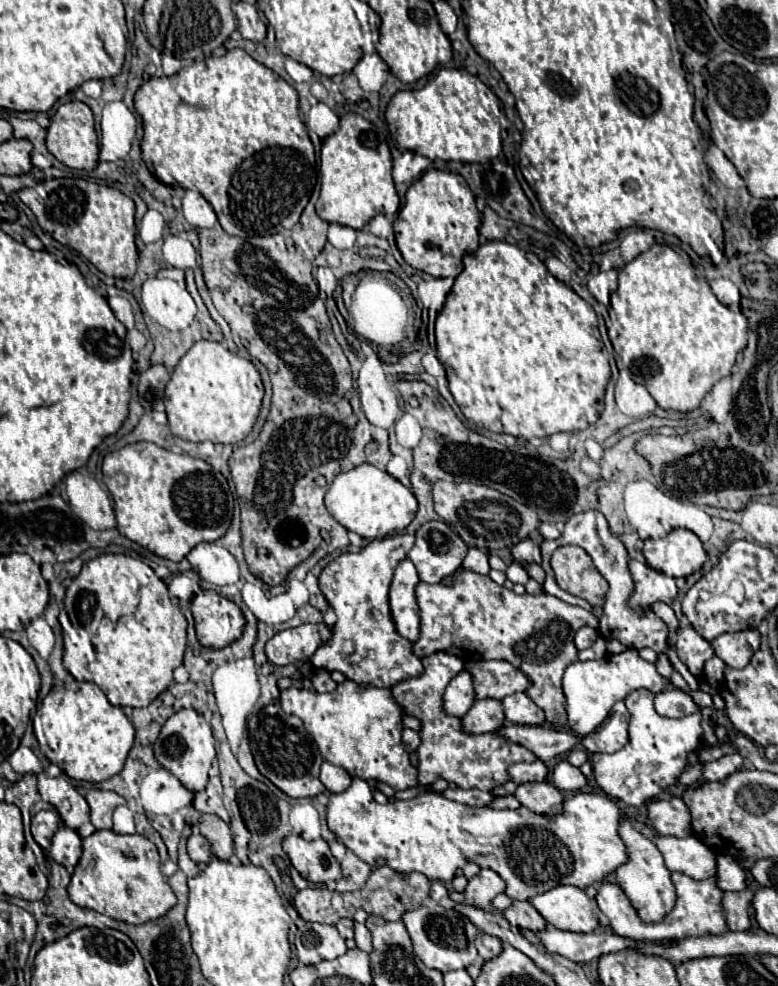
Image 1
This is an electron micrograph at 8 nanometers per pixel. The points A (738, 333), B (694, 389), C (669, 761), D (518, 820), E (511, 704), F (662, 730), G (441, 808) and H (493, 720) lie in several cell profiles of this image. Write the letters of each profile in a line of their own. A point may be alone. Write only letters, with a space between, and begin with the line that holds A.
A B
C F
D G
E
H

